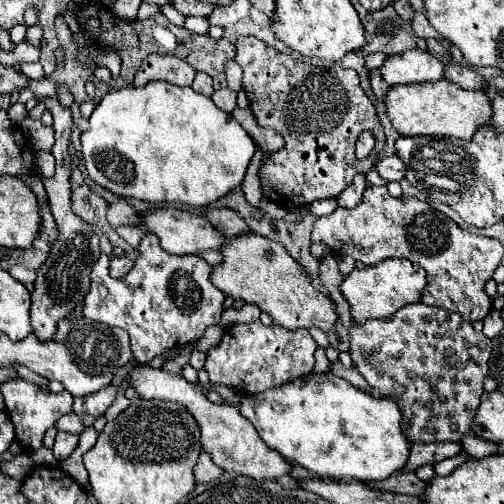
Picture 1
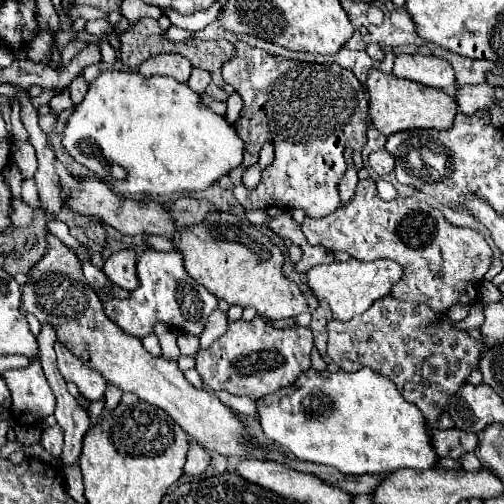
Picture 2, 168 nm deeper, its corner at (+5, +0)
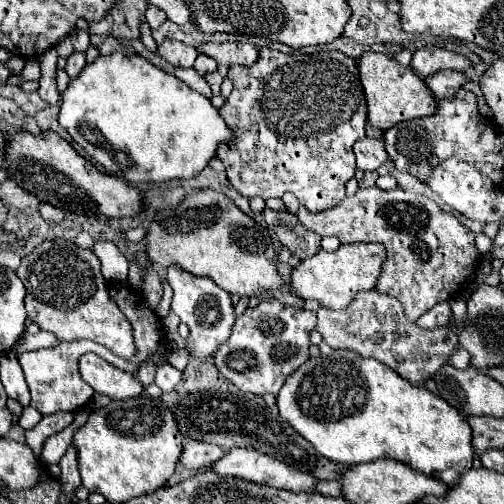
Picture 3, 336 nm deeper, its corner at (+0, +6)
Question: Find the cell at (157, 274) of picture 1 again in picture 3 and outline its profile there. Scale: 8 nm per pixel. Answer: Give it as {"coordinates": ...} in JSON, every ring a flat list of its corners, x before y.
{"coordinates":[[171,264,167,268,165,282,173,288,171,310,191,330,191,336,187,340,187,348,193,350,191,356,195,356,199,360,209,358,217,350,217,346,229,338,231,326,235,322,235,310,233,310,233,304,231,304,229,294,225,290,221,290,211,278,191,276,189,272,183,272,181,268,175,268,175,264]]}

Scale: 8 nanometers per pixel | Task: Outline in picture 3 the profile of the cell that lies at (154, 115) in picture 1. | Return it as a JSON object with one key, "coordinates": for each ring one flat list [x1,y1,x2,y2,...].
{"coordinates":[[113,52,109,56,99,56,93,64,87,64,83,68,83,72,69,82,69,88,65,90,65,94,61,96,61,112,59,112,59,124,69,132,69,136,81,144,81,148,89,154,89,158,103,168,105,172,125,178,127,182,167,182,167,180,187,180,187,178,195,178,203,168,209,166,209,162,217,156,217,148,221,144,233,144,233,132,231,128,225,124,225,120,219,116,219,110,199,92,191,90,185,82,181,82,179,78,175,78,173,74,167,74,165,70,153,66,151,62,147,62,145,58,141,58,139,54,125,54,125,52]]}

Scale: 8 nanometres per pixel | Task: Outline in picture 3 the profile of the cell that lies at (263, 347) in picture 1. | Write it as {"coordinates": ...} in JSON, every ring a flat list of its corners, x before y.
{"coordinates":[[277,300,261,302,257,308,247,308,233,324,231,336,223,342,213,362,219,374,231,380,241,392,277,394,287,376,309,360,309,334,317,326,317,316,305,308,283,306]]}

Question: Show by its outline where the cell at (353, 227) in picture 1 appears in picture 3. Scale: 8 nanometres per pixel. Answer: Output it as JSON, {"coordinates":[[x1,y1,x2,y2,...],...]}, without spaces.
{"coordinates":[[359,188,355,196,347,196,339,206,329,208,325,212,319,214,311,214,307,212,301,204,299,204,296,196,287,192,282,197,285,206,297,214,297,218,303,222,303,226,311,232,317,232,319,236,337,236,341,244,357,244,357,242,381,242,385,244,389,258,383,264,383,272,379,276,377,282,377,290,389,296,395,296,405,312,409,320,417,320,419,316,423,316,427,310,431,310,435,304,439,302,447,302,449,298,456,295,458,290,463,290,467,285,469,276,473,276,477,272,477,264,481,260,481,252,475,244,475,232,471,232,467,226,463,226,453,214,443,212,431,198,415,194,415,192,407,192,401,188,395,190,379,190,379,188]]}

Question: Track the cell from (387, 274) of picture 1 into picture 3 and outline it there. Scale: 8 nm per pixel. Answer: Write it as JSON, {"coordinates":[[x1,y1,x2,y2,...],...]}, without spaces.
{"coordinates":[[351,244,351,246,341,246,337,252,321,250,313,258,299,262,299,266,291,274,291,284,293,290,305,300,317,300,321,306,335,310,347,308,347,304,351,304,357,292,375,288,385,260,387,252,383,244]]}

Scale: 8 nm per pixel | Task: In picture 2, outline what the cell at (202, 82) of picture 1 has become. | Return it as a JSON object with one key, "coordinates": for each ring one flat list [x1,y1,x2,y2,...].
{"coordinates":[[192,68,188,86,190,86,196,94,202,94,208,84,210,84,210,72,206,72,206,70,202,70,202,68]]}

